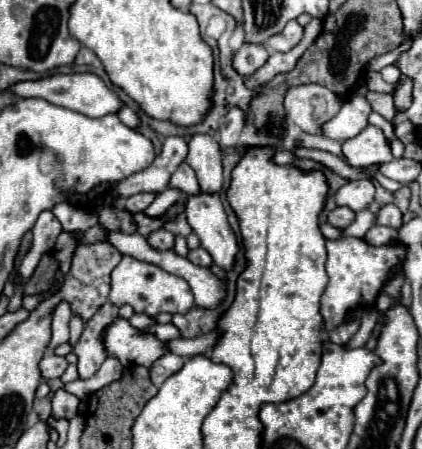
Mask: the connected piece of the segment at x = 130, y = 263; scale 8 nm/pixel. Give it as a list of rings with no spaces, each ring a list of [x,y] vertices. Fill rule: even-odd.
[[[122,256],[122,262],[114,268],[112,290],[110,290],[108,300],[116,306],[130,304],[136,312],[144,312],[148,316],[156,316],[160,312],[184,314],[194,306],[192,290],[184,278],[168,274],[154,264],[146,264],[146,262],[140,262],[136,258],[130,258],[130,256]]]

